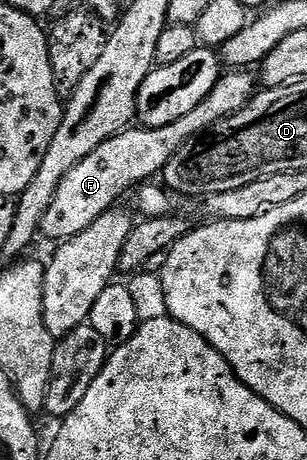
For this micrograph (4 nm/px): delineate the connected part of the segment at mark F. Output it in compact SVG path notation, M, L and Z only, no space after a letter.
M235 69L227 74L224 74L217 81L213 93L209 93L209 97L205 97L205 101L201 101L201 105L197 105L197 109L185 113L185 117L177 117L177 121L173 121L173 125L161 125L160 127L132 126L126 131L119 132L109 141L105 141L105 145L97 145L97 149L93 149L93 153L89 153L89 157L85 157L85 161L77 161L77 165L73 165L73 169L69 169L69 173L65 173L65 177L61 177L61 183L57 185L57 191L53 193L53 199L49 201L49 205L45 209L43 220L39 225L42 238L66 241L77 237L77 233L85 233L85 229L89 229L89 225L93 225L93 221L97 221L97 217L101 217L106 211L112 210L118 204L115 202L123 194L124 198L140 183L154 180L162 172L163 166L171 160L173 153L177 153L177 149L181 149L181 145L185 145L196 135L204 134L216 123L240 111L251 99L251 96L256 94L257 83L255 87L254 81L247 76L250 74L243 69Z

